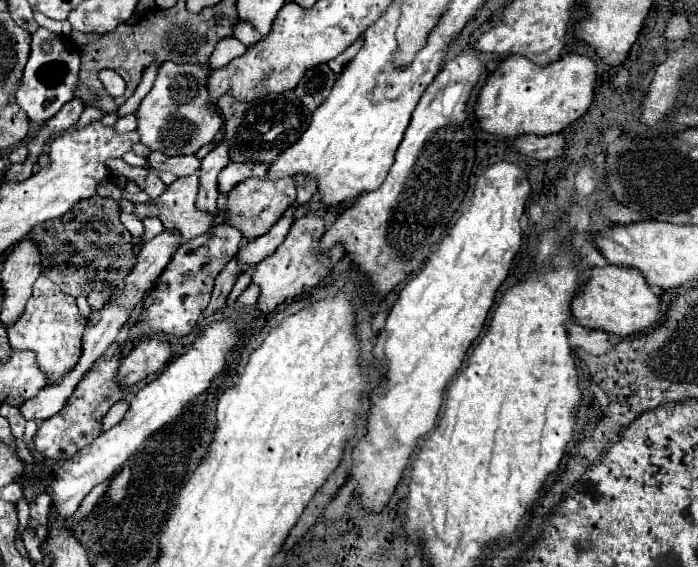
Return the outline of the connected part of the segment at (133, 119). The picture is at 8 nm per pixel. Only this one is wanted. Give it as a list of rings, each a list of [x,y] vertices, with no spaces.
[[[137,113],[123,115],[123,117],[119,117],[119,121],[115,123],[115,131],[117,131],[117,133],[127,133],[127,131],[133,131],[133,129],[137,129]]]

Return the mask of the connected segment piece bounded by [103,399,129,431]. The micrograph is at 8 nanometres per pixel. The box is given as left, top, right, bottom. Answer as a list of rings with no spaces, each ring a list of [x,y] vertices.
[[[119,399],[119,403],[115,403],[107,411],[107,415],[103,417],[103,431],[109,431],[111,427],[115,427],[123,419],[123,415],[127,413],[127,409],[129,409],[129,403],[125,399]]]

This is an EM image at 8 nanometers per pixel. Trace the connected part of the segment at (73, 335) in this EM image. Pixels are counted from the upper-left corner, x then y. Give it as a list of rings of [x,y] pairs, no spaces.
[[[49,291],[49,295],[33,295],[27,301],[23,315],[7,327],[7,337],[13,349],[31,349],[37,355],[39,367],[47,373],[49,383],[55,383],[75,367],[81,355],[81,335],[85,325],[87,319],[81,317],[73,297]]]

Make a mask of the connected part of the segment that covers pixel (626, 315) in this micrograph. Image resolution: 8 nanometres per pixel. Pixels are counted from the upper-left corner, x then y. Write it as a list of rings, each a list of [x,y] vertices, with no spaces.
[[[591,267],[585,271],[585,281],[571,301],[575,321],[587,329],[601,329],[615,335],[633,335],[653,327],[661,319],[661,301],[651,293],[645,277],[629,267]]]

